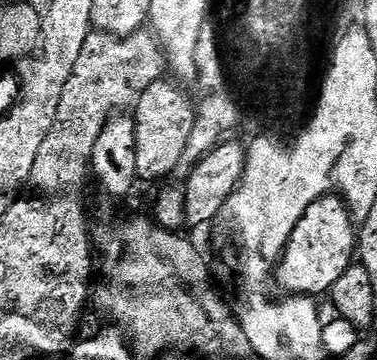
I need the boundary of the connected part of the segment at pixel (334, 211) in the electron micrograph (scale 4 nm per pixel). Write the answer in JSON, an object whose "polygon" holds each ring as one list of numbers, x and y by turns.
{"polygon":[[334,194,325,195,320,200,315,200,311,203,293,226,291,237,287,239,287,245,284,246,283,254,274,270,274,283,279,283,284,288,284,293,292,296,310,296,315,298,318,297,318,292,323,292,323,294,330,293,333,282,337,282,337,278,347,268,351,267,356,252,357,228,351,219,346,204]]}

